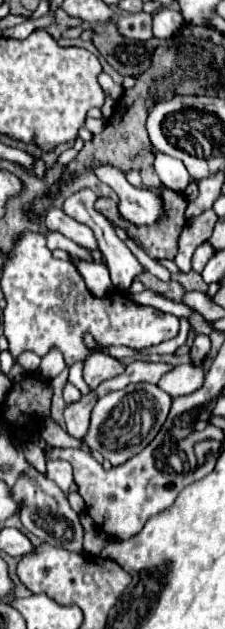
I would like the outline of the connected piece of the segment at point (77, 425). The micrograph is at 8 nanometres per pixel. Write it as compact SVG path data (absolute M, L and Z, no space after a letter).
M90 391L86 397L82 397L78 403L72 403L64 411L64 421L66 421L66 431L74 439L84 439L90 423L90 411L94 403L98 401L96 391Z

